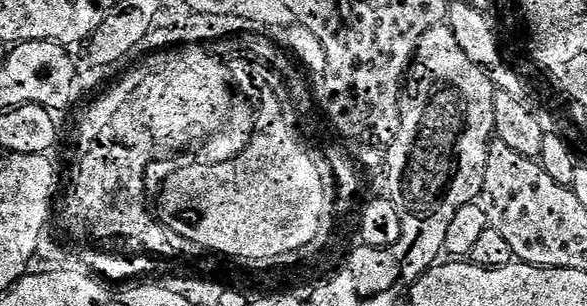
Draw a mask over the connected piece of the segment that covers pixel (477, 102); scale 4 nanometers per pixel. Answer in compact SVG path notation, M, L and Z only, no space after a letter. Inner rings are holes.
M436 29L428 32L426 38L420 44L417 52L418 65L426 65L427 69L433 69L441 79L453 79L453 87L457 87L465 99L469 99L469 129L463 141L465 153L463 163L455 181L455 189L451 195L451 205L462 212L470 208L483 194L483 182L487 172L487 156L493 146L495 134L495 122L493 121L493 101L496 88L493 81L475 62L465 53L465 49L459 47L455 32L451 29ZM468 199L468 201L465 201Z

